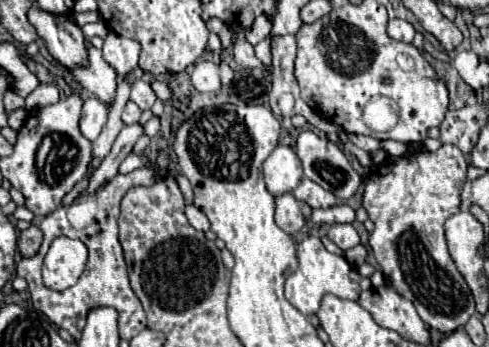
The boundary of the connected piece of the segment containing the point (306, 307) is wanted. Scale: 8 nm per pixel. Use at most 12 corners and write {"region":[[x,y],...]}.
{"region":[[317,236],[297,246],[285,298],[305,316],[325,294],[359,298],[359,272]]}

